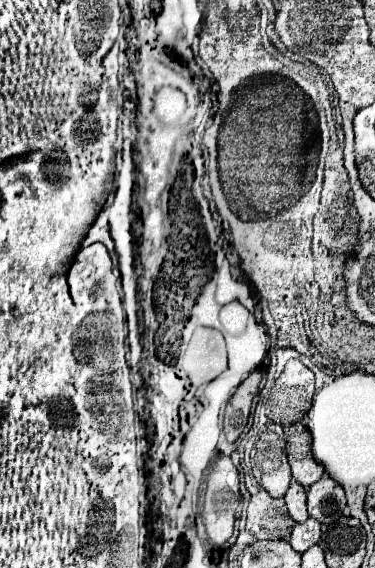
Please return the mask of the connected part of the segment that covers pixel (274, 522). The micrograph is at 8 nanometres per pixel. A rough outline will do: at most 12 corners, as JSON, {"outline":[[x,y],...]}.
{"outline":[[250,498],[246,528],[256,540],[288,540],[284,498]]}

